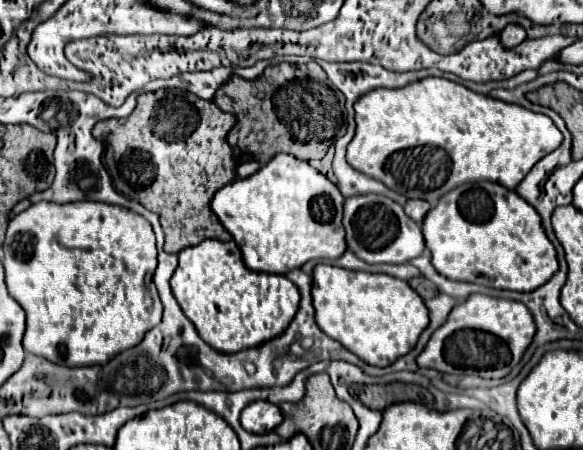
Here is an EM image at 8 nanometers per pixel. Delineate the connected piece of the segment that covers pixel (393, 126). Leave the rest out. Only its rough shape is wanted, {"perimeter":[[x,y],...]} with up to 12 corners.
{"perimeter":[[445,78],[355,102],[355,170],[435,206],[515,190],[551,118]]}

